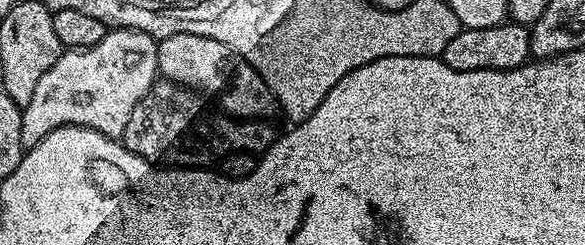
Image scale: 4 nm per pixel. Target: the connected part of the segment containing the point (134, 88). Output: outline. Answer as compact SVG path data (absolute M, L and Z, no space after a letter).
M113 29L101 39L101 43L93 43L88 49L68 49L59 58L33 90L33 99L22 106L23 118L21 119L21 143L30 147L41 143L49 131L57 131L62 125L84 125L93 131L101 131L101 135L122 138L129 118L133 116L133 107L145 99L151 86L157 80L159 73L159 46L147 33L136 29Z

